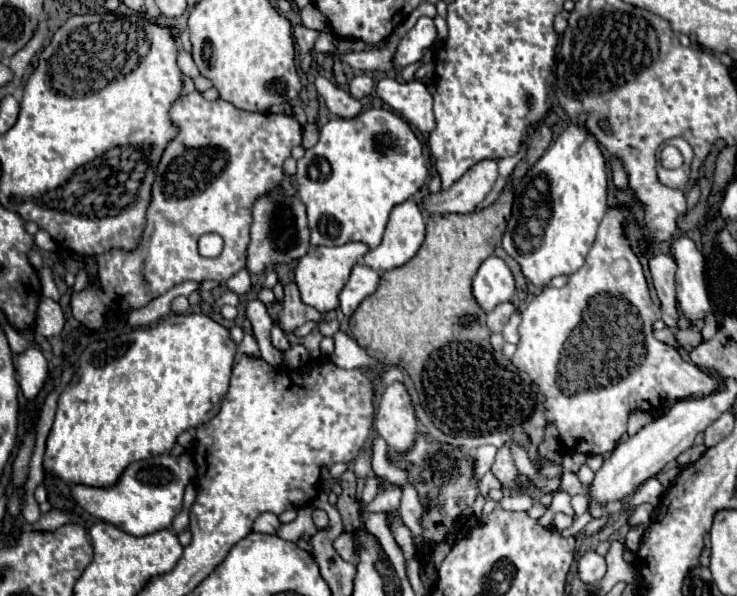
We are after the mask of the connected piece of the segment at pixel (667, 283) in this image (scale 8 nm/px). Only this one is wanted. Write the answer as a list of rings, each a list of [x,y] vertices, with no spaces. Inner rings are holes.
[[[658,255],[650,259],[650,273],[652,281],[660,299],[662,309],[662,321],[668,327],[676,327],[680,313],[676,309],[676,295],[674,295],[674,273],[676,273],[676,261],[670,255]]]

